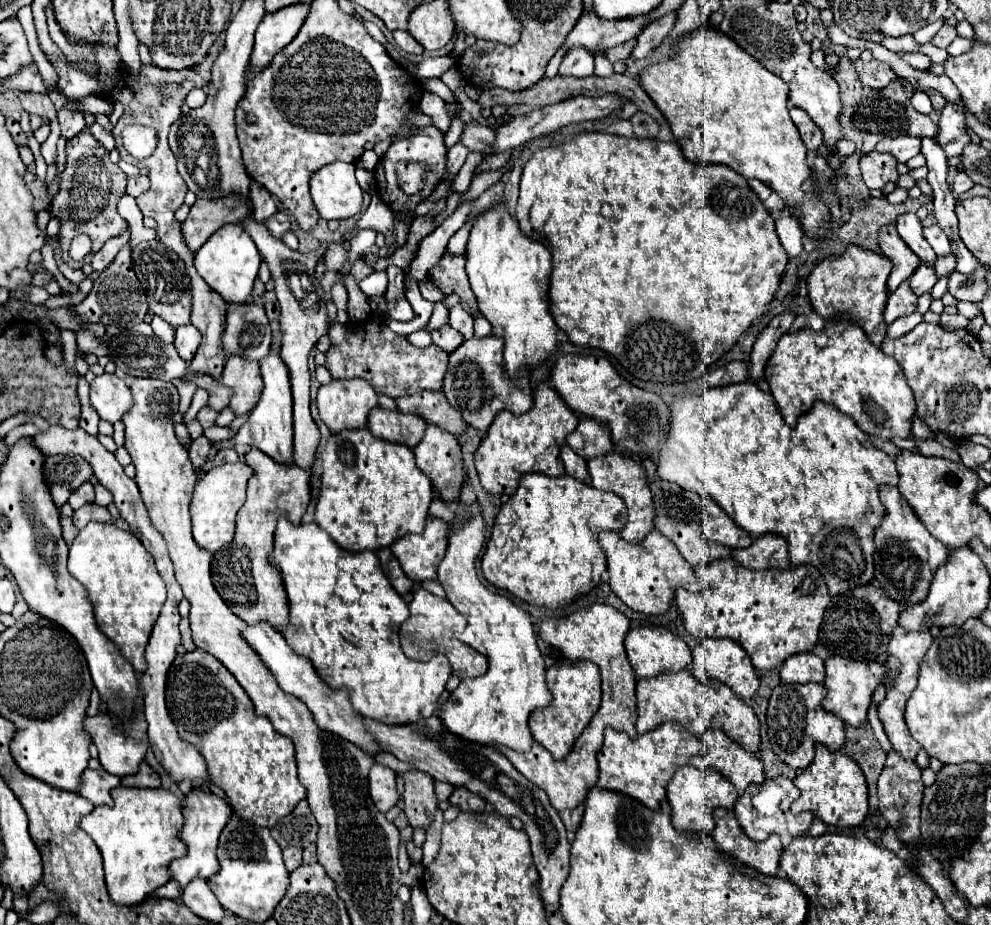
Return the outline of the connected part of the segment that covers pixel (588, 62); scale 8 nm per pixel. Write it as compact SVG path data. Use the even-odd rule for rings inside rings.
M571 48L559 66L559 74L575 78L593 76L593 54L587 48Z

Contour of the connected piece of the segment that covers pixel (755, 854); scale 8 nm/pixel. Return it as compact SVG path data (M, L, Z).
M731 812L725 818L717 820L717 826L713 830L713 838L725 854L741 860L745 866L751 866L765 876L777 874L779 856L783 850L777 834L773 834L765 842L757 844L757 842L749 840L745 836L745 832L741 832L741 826L737 824L735 814Z

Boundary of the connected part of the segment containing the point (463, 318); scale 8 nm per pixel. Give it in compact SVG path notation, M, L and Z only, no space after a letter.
M459 304L449 310L449 326L453 326L457 332L461 332L465 340L471 340L475 336L473 334L473 318Z

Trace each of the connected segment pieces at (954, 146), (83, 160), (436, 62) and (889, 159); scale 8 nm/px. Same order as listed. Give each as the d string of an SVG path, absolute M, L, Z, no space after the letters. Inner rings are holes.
M947 104L941 112L939 132L935 136L935 142L945 150L947 158L961 154L965 144L971 142L967 130L965 130L965 114Z
M89 130L79 132L75 138L67 140L67 164L61 174L61 190L53 198L53 208L51 214L59 218L61 222L61 232L59 232L59 242L63 248L63 260L73 266L73 268L83 268L85 264L91 262L93 254L109 240L115 236L121 236L127 230L127 222L119 216L117 212L117 202L125 194L127 186L127 176L125 172L109 160L109 152L101 142L93 138ZM79 234L87 234L93 242L93 250L89 256L85 256L81 262L71 260L69 256L69 246L71 240Z
M441 56L441 58L423 58L419 64L420 79L441 78L443 72L447 72L453 66L451 56Z
M869 152L861 158L861 174L863 182L869 188L885 188L887 182L897 182L897 160L891 154Z

